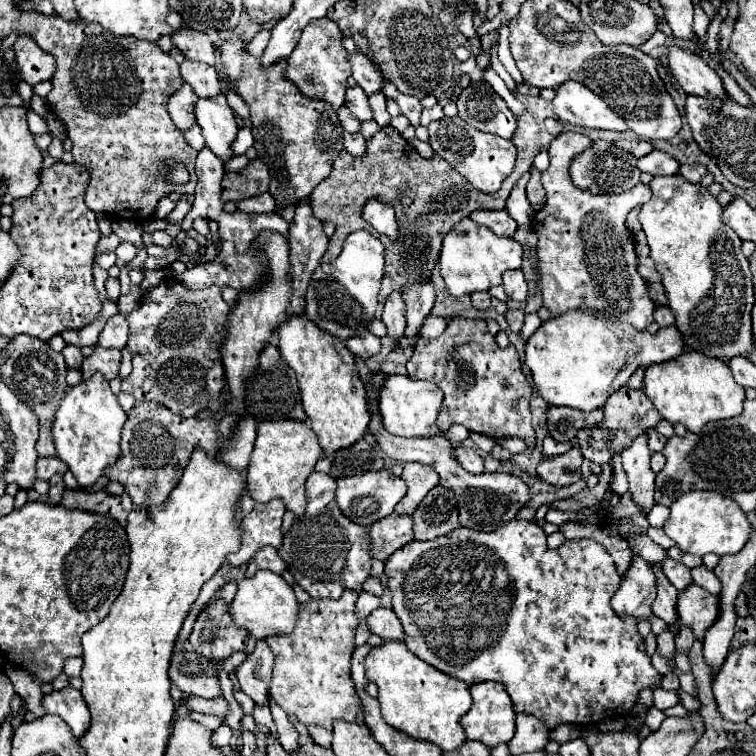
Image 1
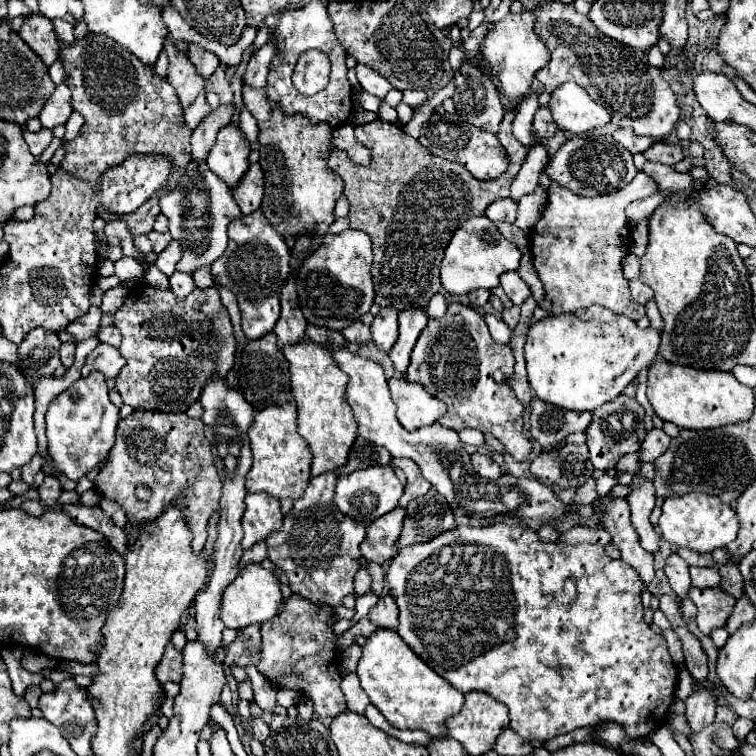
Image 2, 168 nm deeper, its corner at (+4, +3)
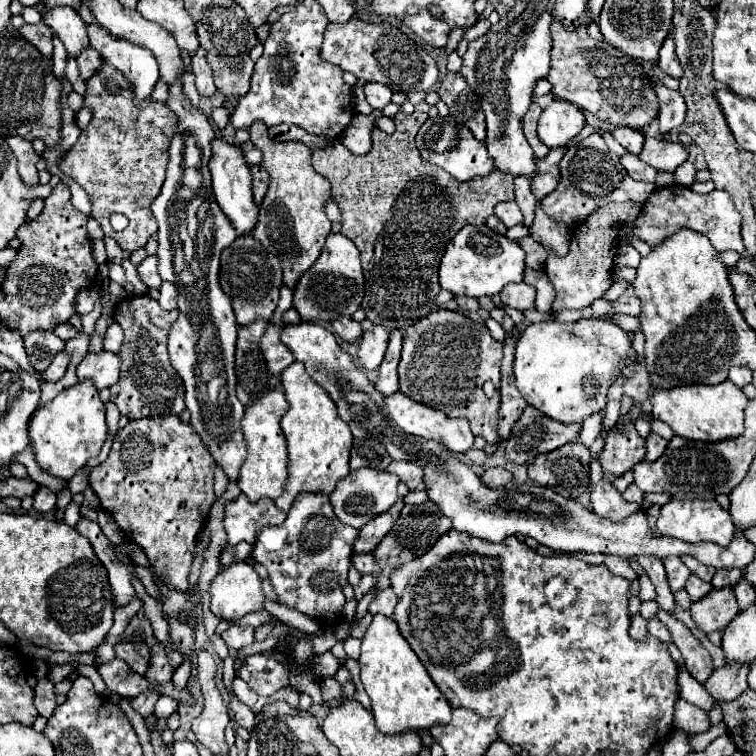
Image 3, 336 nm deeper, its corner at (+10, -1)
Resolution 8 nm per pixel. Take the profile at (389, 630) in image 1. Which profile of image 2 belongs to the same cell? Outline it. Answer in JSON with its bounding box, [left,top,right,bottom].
[369,595,399,629]

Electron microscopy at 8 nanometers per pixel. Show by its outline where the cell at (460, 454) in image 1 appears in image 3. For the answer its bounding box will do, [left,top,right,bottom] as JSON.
[481,467,513,489]

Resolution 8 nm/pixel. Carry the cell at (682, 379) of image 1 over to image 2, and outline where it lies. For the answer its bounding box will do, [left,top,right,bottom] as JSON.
[647,359,753,429]

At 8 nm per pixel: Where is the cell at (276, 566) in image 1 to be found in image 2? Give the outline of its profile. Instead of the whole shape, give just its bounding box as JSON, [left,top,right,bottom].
[241,541,267,567]

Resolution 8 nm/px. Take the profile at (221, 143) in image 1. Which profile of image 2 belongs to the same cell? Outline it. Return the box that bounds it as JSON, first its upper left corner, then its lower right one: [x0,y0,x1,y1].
[207,125,251,189]

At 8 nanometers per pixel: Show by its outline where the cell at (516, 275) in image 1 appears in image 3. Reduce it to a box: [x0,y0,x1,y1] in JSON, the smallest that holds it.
[499,283,535,311]

